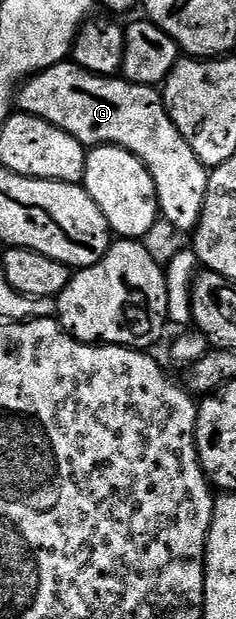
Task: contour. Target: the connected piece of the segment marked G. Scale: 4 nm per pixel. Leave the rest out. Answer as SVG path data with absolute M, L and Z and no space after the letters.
M63 61L25 80L17 92L16 107L64 129L64 133L72 133L87 148L109 145L132 152L154 179L161 218L183 233L197 227L210 171L192 153L192 145L180 137L180 129L176 129L155 88L128 83L121 77L93 75L72 61Z

